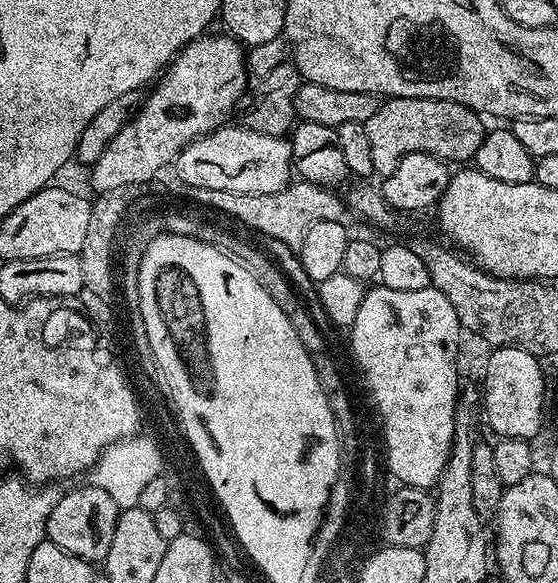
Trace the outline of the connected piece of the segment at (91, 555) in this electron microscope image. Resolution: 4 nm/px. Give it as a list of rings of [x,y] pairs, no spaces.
[[[93,485],[74,487],[62,494],[60,501],[56,501],[56,509],[48,513],[46,539],[60,545],[64,553],[72,553],[72,557],[80,557],[92,565],[101,564],[108,557],[118,513],[116,501],[112,501],[111,495],[104,489]]]

